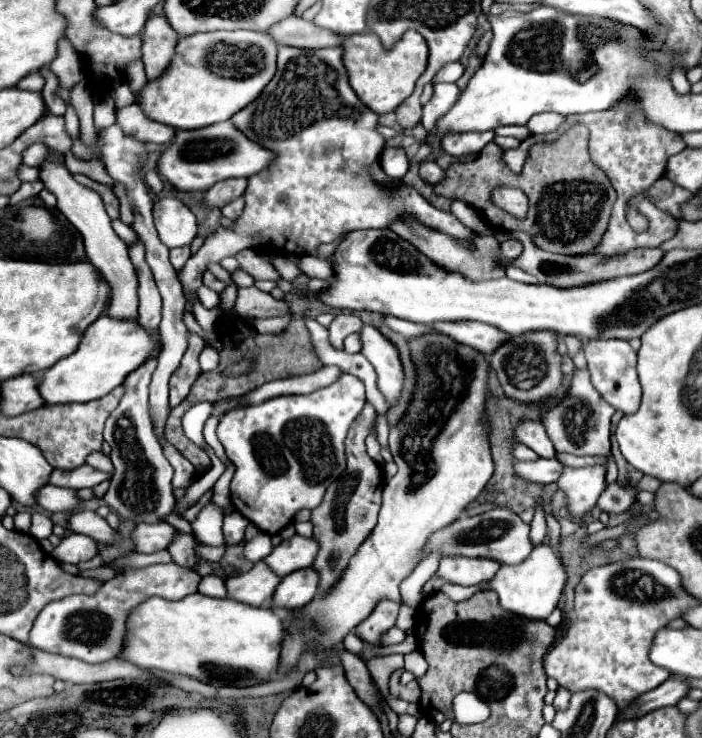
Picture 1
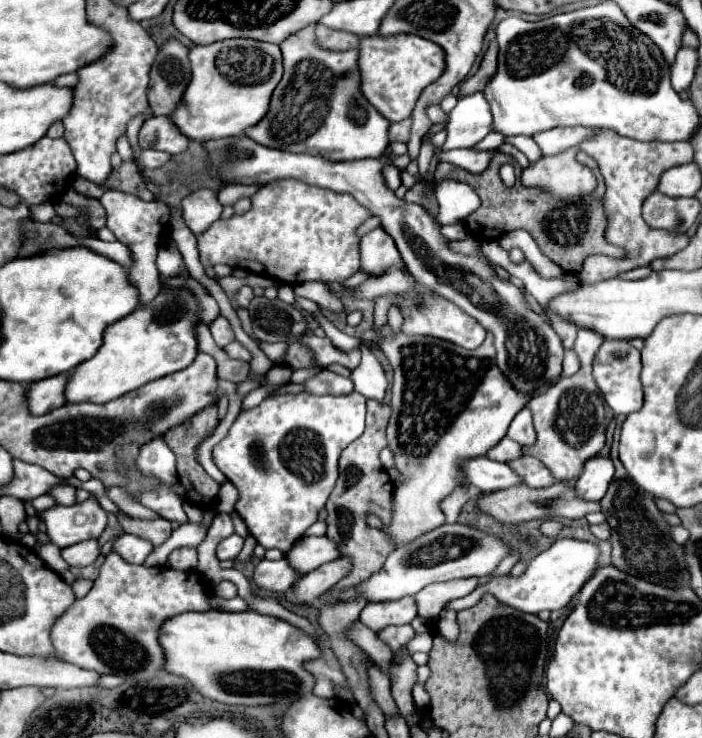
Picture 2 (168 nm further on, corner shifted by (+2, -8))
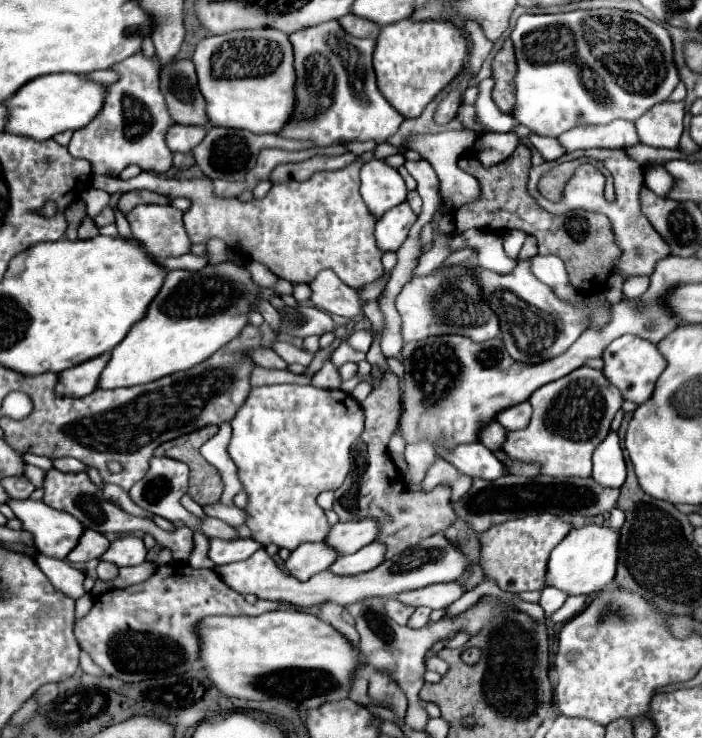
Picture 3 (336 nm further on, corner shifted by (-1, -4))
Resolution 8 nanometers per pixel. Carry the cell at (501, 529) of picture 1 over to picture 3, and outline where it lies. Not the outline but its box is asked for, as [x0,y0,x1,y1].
[214,533,466,609]

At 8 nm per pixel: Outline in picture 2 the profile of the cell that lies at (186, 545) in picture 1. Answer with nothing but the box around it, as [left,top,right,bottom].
[117,515,171,545]

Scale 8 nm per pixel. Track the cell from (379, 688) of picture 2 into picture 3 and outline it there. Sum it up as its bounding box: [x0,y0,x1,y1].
[320,603,358,645]

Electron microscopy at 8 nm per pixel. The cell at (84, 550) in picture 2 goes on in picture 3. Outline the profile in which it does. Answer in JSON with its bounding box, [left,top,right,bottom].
[66,529,110,563]

